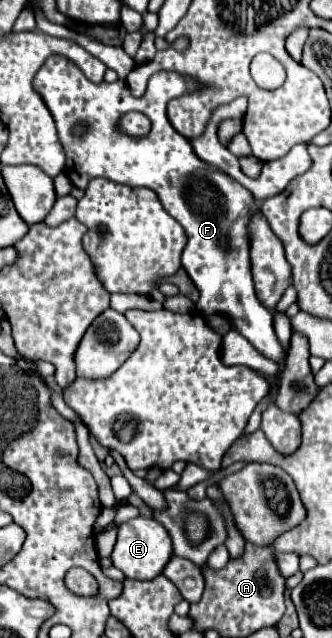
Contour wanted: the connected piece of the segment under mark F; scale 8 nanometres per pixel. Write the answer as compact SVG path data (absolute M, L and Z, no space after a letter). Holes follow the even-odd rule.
M49 57L49 61L35 75L33 85L39 91L39 95L43 97L45 105L49 107L49 111L51 111L55 123L57 123L57 135L59 135L59 141L61 141L61 145L65 149L65 155L67 155L65 175L73 181L73 185L79 187L79 189L87 189L87 183L91 179L103 177L103 173L105 173L105 179L109 179L109 181L129 185L129 187L147 187L147 189L155 191L157 197L161 197L159 201L161 201L163 209L173 219L177 219L183 225L185 233L187 233L187 245L185 245L183 255L181 255L181 265L185 267L191 281L195 283L195 287L201 293L201 297L197 301L197 311L205 313L205 315L227 313L233 319L235 329L243 337L247 337L249 343L263 357L271 359L273 363L281 363L281 359L285 357L285 349L283 349L283 345L279 343L279 339L273 331L273 313L259 303L259 299L255 297L255 291L253 291L253 281L251 281L247 223L249 223L251 215L259 209L257 201L253 199L253 195L245 187L241 187L237 181L233 181L229 175L225 175L223 171L213 169L211 165L197 159L190 141L179 135L171 124L168 124L167 115L165 115L167 103L171 99L177 99L185 93L200 90L203 85L197 79L193 79L189 75L181 75L177 71L159 71L149 79L145 95L143 97L133 97L123 81L115 81L115 83L105 83L103 81L101 85L93 85L65 57ZM129 111L139 111L145 117L149 117L151 131L145 137L127 135L119 127L121 117ZM79 121L89 125L89 131L81 139L71 135L71 127Z

